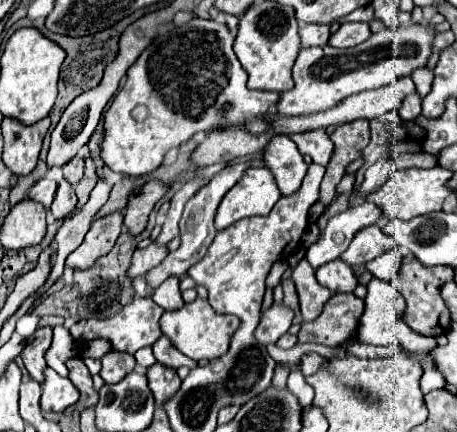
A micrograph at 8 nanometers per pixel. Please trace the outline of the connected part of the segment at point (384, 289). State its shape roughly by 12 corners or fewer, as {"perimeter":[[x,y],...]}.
{"perimeter":[[373,278],[361,316],[361,342],[433,350],[395,312],[399,292]]}

